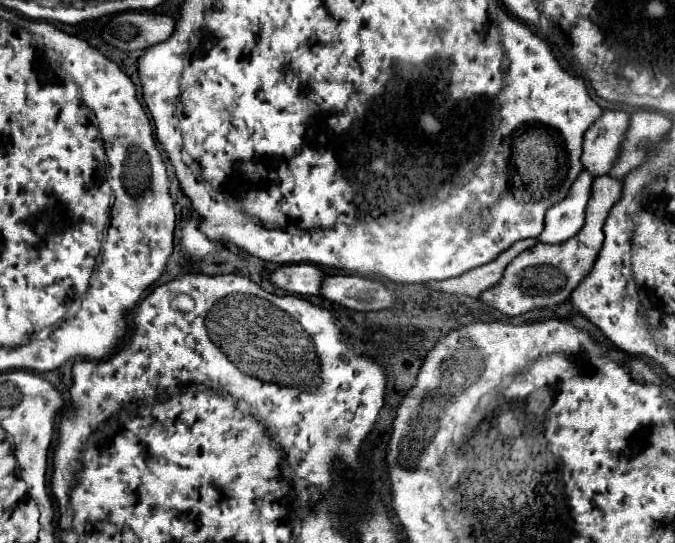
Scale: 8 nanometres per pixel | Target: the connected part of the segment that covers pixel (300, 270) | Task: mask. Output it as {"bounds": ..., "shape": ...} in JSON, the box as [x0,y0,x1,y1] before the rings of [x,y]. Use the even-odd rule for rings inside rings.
{"bounds":[270,264,326,296],"shape":[[[288,264],[278,268],[270,280],[274,286],[290,292],[290,294],[304,294],[312,296],[322,290],[326,272],[312,264]]]}

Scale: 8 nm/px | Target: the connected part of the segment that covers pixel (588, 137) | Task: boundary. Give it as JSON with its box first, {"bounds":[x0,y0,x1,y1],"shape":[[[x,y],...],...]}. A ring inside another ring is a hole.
{"bounds":[584,110,630,176],"shape":[[[608,110],[584,134],[584,170],[594,176],[608,174],[622,152],[622,142],[630,126],[630,116],[622,110]]]}

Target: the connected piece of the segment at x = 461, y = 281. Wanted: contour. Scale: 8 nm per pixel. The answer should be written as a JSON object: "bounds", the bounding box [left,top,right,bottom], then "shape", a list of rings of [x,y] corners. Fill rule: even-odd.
{"bounds":[428,238,538,296],"shape":[[[528,238],[528,240],[520,240],[516,244],[512,244],[506,252],[502,252],[496,260],[488,262],[486,266],[478,266],[474,268],[472,272],[468,274],[462,274],[458,278],[448,278],[448,280],[442,280],[442,282],[428,282],[432,288],[436,290],[442,290],[442,292],[454,292],[454,294],[466,294],[466,296],[480,296],[484,290],[496,286],[502,276],[504,276],[504,270],[506,266],[524,250],[536,246],[538,240],[534,238]]]}

